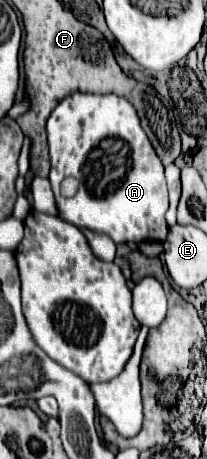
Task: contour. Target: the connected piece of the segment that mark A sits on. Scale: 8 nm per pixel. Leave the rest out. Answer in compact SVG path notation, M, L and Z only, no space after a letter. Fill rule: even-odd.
M75 92L75 94L69 94L65 100L61 100L57 104L57 108L51 112L49 120L47 120L47 138L49 138L49 156L51 156L51 172L49 172L49 180L51 180L51 188L53 188L53 194L55 194L55 200L57 200L57 216L81 230L91 230L91 232L97 232L97 234L107 234L115 244L139 244L143 240L147 242L163 242L165 236L167 236L167 222L165 222L165 212L167 212L167 206L169 206L169 200L167 200L167 186L165 186L165 176L163 176L163 164L159 160L159 156L155 154L147 134L143 132L141 124L139 124L139 116L135 112L135 108L129 104L129 100L121 98L121 96L115 96L115 94L105 94L105 96L97 96L97 94L81 94L81 92ZM65 178L77 178L79 180L79 190L75 196L71 198L63 198L61 196L61 182Z

